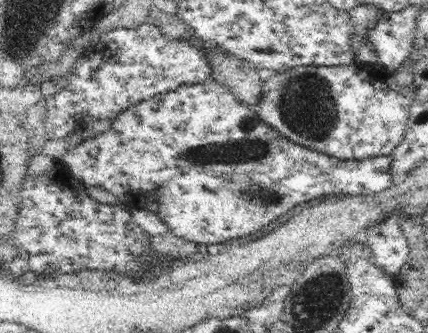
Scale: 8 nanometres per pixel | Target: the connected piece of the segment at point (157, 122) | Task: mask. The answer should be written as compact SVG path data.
M208 78L202 84L179 86L176 90L162 93L132 106L130 109L118 114L110 128L96 136L96 138L83 141L76 140L72 147L62 156L61 160L69 168L71 174L81 180L83 186L96 186L108 190L116 198L119 198L121 204L129 210L145 209L154 212L167 224L172 235L195 242L205 250L212 250L225 245L229 241L246 238L263 226L268 226L272 220L280 218L280 216L286 214L301 202L308 202L313 198L336 194L336 192L344 192L344 195L346 195L346 192L348 192L348 195L362 195L362 192L360 192L360 161L356 159L345 161L292 142L282 136L274 127L268 126L262 120L257 108L252 108L250 105L238 101L228 87L212 78Z

